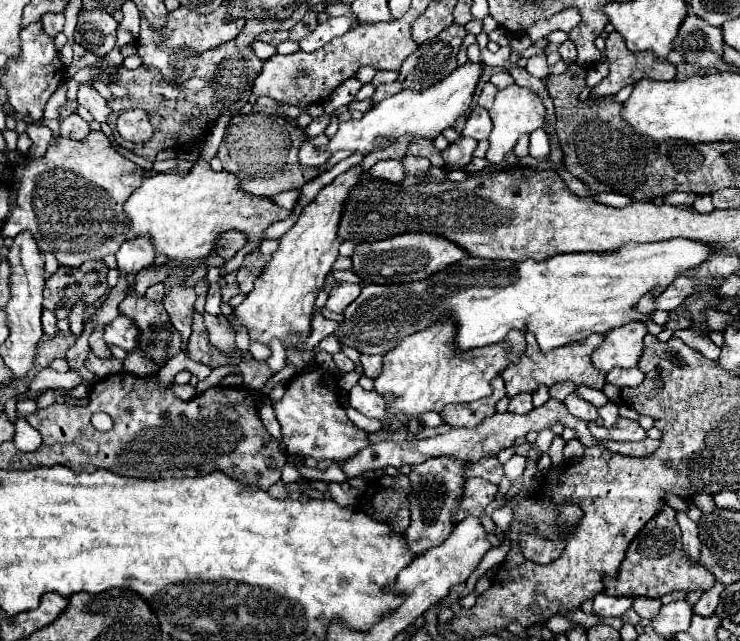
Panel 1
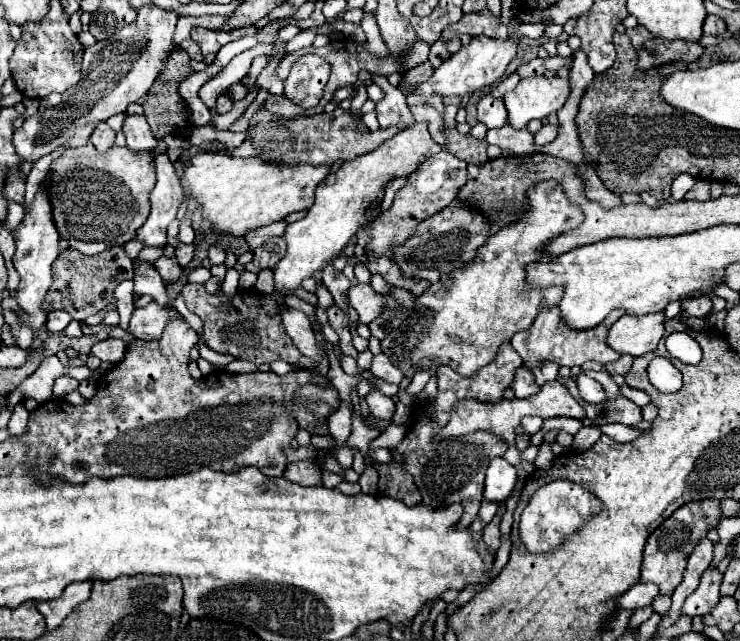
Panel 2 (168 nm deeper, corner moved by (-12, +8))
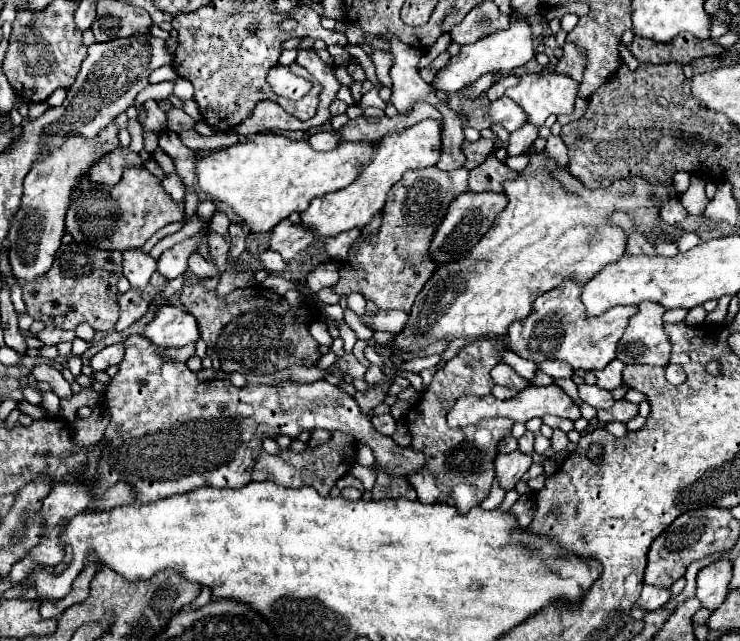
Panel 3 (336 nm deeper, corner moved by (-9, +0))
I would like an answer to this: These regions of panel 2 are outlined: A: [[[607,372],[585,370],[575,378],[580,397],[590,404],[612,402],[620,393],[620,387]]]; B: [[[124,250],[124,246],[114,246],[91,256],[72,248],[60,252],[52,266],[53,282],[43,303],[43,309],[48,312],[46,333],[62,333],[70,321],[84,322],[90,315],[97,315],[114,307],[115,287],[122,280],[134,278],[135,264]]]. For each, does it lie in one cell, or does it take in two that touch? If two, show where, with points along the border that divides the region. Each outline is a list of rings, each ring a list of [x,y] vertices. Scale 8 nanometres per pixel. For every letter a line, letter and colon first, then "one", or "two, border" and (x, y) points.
A: two, border (585, 371), (601, 385), (606, 401)
B: two, border (48, 312), (60, 309), (65, 311), (72, 319)

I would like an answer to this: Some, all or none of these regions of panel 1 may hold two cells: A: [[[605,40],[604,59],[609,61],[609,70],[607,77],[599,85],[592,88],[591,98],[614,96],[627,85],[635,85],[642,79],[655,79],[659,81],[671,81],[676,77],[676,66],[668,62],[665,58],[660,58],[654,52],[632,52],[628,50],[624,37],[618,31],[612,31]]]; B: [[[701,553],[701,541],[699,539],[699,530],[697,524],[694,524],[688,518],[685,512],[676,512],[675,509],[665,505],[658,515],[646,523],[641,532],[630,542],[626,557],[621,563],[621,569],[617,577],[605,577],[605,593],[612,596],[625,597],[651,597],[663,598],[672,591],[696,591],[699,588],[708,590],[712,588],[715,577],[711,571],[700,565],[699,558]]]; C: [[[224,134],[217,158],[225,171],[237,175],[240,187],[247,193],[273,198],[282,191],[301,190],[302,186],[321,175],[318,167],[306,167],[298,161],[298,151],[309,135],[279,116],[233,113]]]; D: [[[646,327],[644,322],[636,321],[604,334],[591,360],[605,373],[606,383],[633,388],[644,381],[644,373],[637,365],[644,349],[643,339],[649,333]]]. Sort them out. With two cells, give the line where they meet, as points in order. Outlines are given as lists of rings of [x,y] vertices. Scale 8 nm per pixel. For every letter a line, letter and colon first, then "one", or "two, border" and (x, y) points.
A: one
B: two, border (677, 512), (676, 522), (680, 530), (682, 550), (692, 561), (698, 562)
C: one
D: two, border (636, 366), (627, 368), (613, 367), (605, 373)

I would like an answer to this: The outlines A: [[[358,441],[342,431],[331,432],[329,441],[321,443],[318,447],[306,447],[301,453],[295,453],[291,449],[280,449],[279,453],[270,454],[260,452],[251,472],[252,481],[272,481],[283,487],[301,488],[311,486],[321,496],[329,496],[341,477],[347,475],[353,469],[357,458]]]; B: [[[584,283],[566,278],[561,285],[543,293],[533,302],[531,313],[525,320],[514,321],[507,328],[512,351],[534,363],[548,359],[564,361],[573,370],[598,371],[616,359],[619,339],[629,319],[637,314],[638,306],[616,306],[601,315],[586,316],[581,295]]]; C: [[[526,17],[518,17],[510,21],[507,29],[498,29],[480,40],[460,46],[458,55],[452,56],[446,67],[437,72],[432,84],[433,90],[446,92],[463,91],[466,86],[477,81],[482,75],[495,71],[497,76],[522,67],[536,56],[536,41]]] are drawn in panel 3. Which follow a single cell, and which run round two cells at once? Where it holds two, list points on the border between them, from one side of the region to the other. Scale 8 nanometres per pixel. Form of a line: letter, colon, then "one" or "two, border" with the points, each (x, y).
A: one
B: one
C: one

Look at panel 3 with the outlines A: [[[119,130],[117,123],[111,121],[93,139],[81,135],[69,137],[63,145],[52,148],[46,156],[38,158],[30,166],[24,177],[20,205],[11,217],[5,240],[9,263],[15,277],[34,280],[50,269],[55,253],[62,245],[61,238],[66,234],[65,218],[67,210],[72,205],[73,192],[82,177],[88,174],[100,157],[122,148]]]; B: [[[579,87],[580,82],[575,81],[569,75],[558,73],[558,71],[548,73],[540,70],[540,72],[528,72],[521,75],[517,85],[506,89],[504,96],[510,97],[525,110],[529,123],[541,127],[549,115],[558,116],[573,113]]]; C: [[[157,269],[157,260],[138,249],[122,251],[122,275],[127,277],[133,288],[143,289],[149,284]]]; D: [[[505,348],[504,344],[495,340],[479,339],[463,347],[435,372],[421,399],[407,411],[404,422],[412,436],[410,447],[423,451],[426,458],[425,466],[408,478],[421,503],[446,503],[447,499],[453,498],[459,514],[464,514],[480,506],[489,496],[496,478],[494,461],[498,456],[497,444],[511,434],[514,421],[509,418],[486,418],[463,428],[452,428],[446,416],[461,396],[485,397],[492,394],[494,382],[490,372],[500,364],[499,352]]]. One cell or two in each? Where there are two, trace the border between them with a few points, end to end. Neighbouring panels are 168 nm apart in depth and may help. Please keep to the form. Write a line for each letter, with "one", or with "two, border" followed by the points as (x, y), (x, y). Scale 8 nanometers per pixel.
A: one
B: one
C: one
D: one

